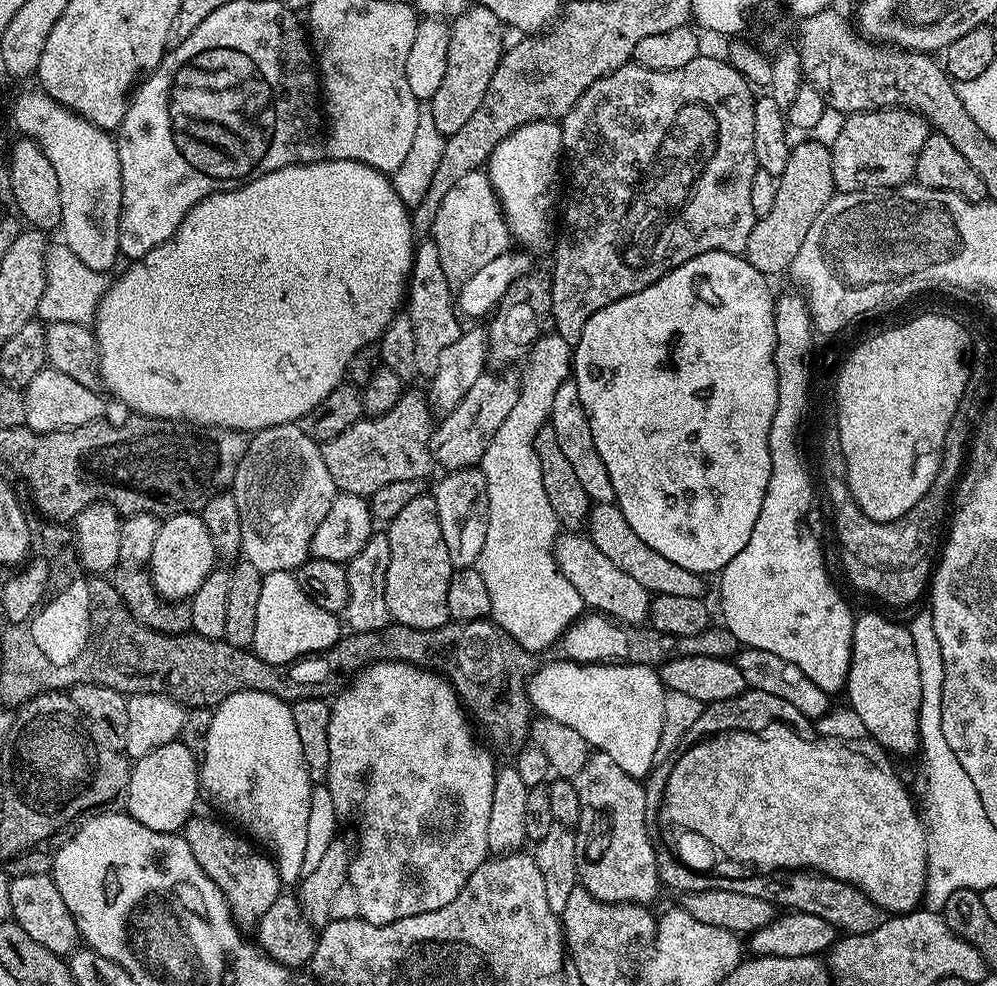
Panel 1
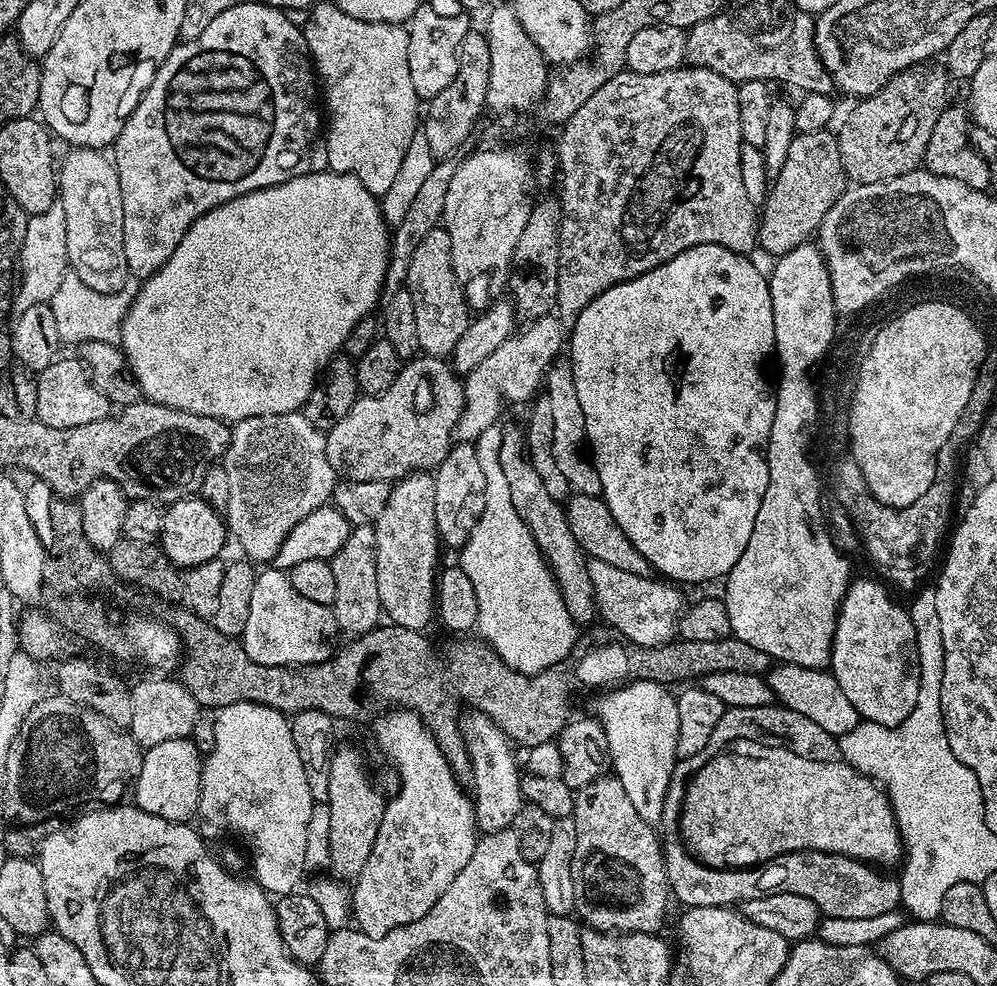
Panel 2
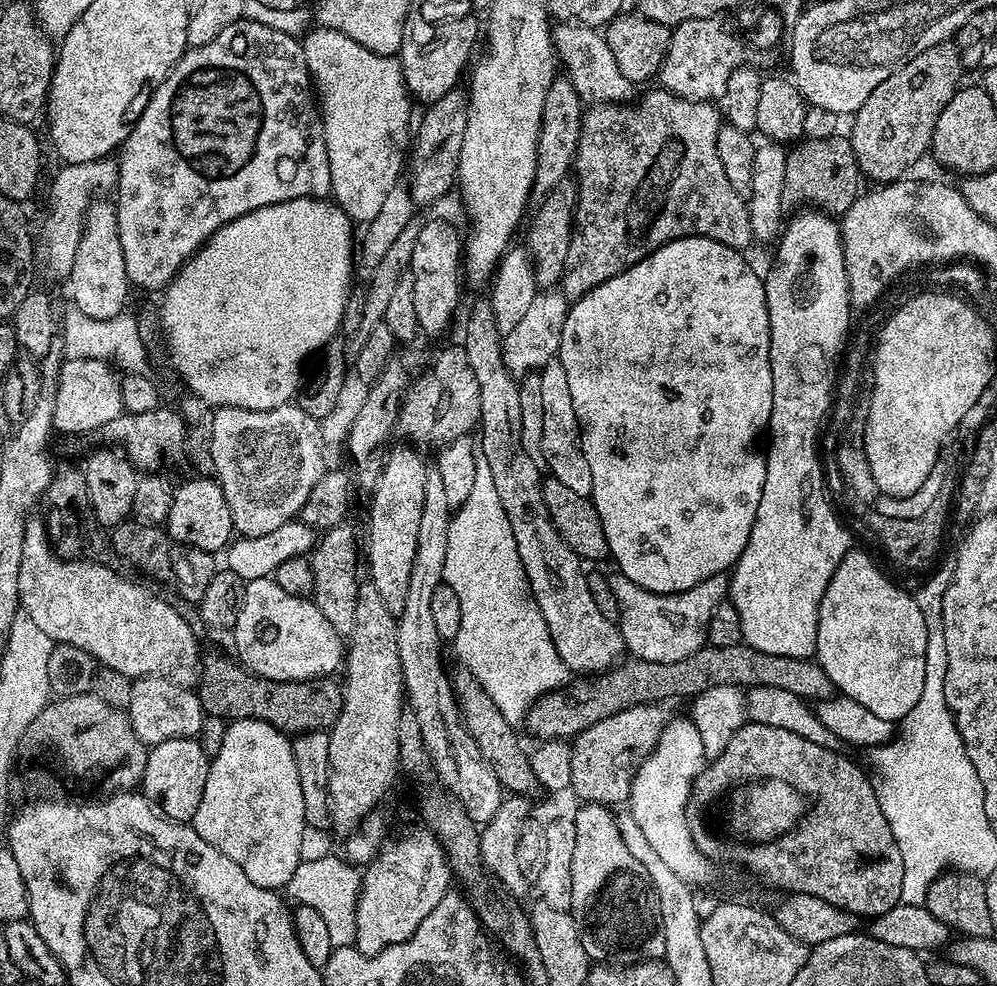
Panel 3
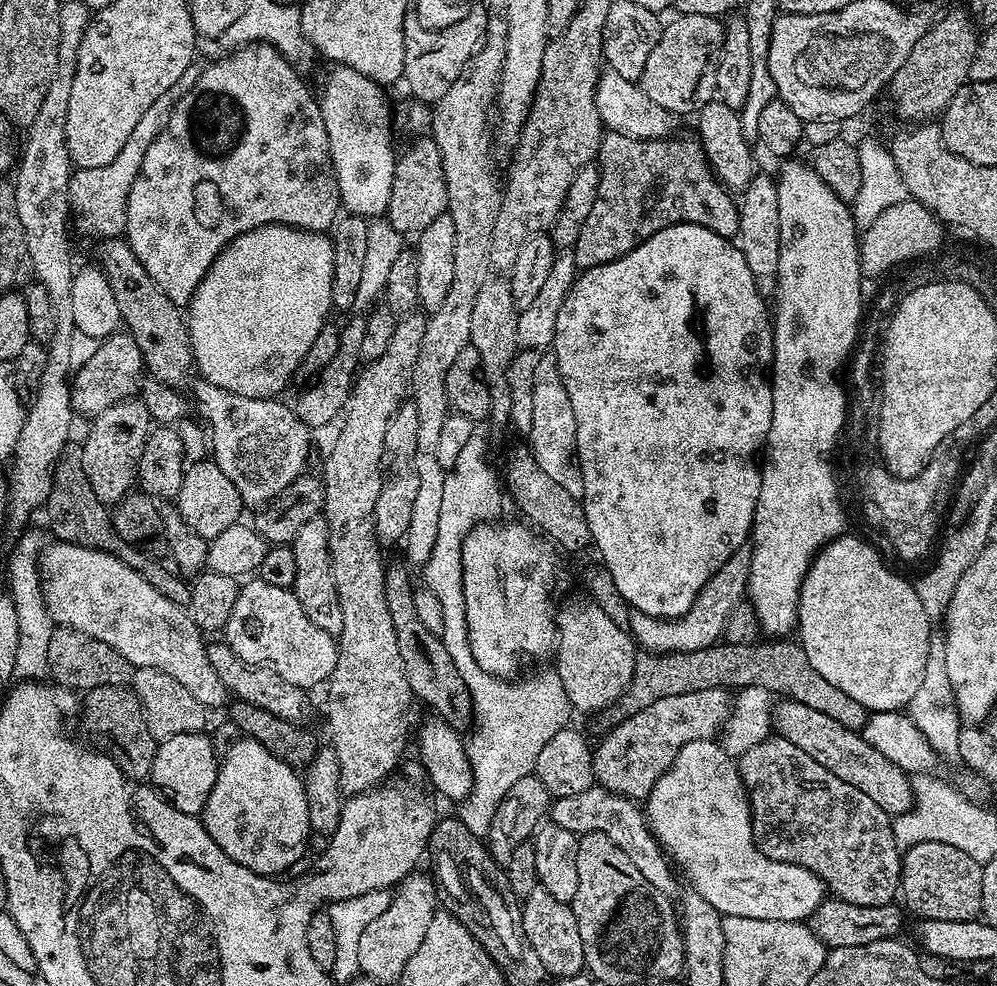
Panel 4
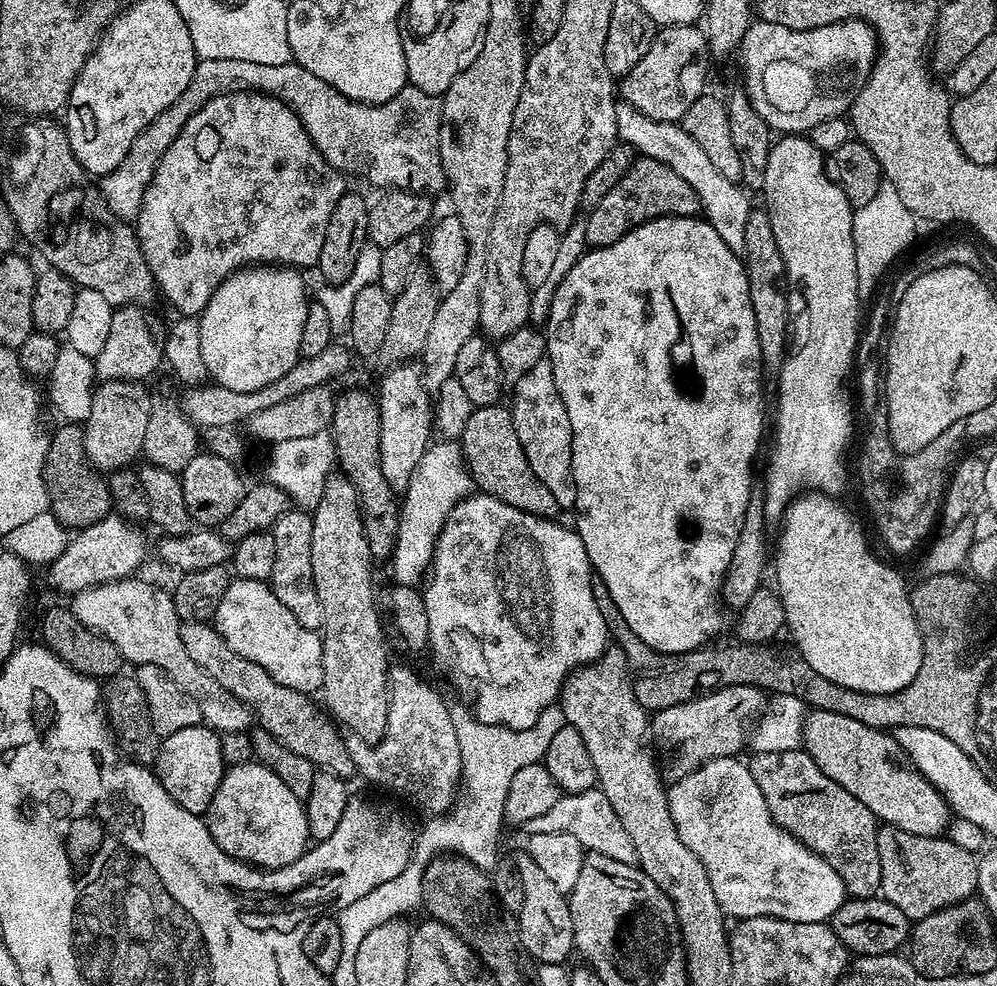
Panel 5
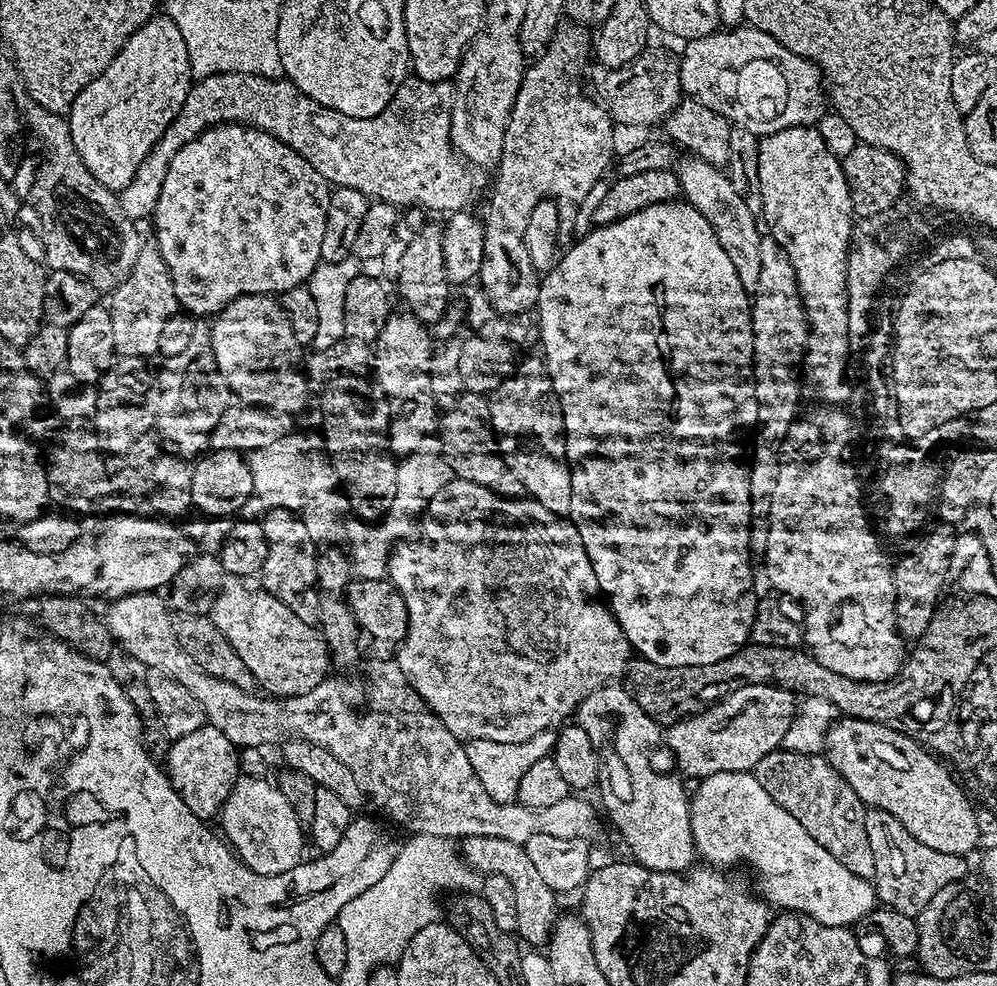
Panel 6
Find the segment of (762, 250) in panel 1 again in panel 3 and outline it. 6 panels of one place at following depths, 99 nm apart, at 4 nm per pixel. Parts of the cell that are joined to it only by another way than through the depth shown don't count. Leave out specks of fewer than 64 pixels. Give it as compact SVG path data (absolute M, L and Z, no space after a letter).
M837 134L817 140L804 138L788 152L786 158L784 199L789 205L804 204L800 206L811 206L825 214L843 214L861 195L860 180L862 173L847 135Z

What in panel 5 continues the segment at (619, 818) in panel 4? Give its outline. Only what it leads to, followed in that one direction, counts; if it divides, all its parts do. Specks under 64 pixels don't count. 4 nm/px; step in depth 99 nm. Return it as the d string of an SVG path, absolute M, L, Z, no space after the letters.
M599 790L561 794L558 802L554 802L554 806L546 810L546 814L534 818L526 828L529 833L574 834L574 838L578 838L578 842L588 852L606 854L606 858L614 858L627 864L636 864L638 860L636 846L630 840L630 834L626 834L626 826L622 826L618 814L614 812L614 806L610 806L606 794Z

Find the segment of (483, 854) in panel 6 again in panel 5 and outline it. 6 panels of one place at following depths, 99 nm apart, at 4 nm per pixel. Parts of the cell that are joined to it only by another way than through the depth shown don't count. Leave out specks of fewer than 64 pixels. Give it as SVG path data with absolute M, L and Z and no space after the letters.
M526 852L515 857L514 863L519 870L519 877L523 882L524 902L522 910L516 914L519 922L519 937L522 938L523 948L526 953L540 964L564 964L567 957L573 955L575 944L573 942L573 918L570 917L567 895L554 884L547 873L539 868L538 862L534 862Z

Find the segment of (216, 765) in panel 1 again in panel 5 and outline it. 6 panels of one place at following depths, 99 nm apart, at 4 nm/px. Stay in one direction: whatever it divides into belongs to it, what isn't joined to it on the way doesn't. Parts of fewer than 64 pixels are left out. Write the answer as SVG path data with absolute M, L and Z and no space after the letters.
M259 762L233 764L225 771L218 790L214 790L206 823L227 856L261 870L290 866L310 844L302 801L290 794L290 786L272 768Z

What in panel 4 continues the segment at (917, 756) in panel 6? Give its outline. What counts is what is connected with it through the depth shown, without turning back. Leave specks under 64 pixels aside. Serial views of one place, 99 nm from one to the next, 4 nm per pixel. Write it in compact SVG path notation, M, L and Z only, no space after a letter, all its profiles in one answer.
M781 699L772 709L772 726L775 735L794 742L794 746L810 754L818 766L826 766L830 774L842 778L842 782L850 782L850 786L862 790L862 794L870 794L870 799L878 802L878 806L882 806L889 816L901 816L912 808L914 797L909 773L894 766L890 758L878 754L878 750L874 750L874 746L870 746L870 742L866 742L860 732L846 730L842 722L834 722L834 718L822 714L822 710L785 699Z

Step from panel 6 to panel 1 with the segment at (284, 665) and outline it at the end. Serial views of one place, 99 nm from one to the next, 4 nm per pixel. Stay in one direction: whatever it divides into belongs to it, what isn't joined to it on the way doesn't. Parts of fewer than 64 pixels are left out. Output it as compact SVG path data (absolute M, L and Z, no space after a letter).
M265 572L262 582L262 595L258 598L258 622L254 624L254 638L250 648L258 658L271 664L293 664L306 656L323 654L333 648L342 635L342 624L337 613L322 610L315 602L310 602L306 590L296 580L292 572Z

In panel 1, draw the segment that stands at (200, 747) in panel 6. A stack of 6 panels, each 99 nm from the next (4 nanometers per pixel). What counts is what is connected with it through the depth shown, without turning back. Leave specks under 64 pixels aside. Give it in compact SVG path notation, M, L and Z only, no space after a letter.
M179 742L158 746L158 750L150 750L150 754L135 761L131 769L126 793L128 815L142 826L150 826L150 830L179 833L197 811L196 799L202 796L197 753Z

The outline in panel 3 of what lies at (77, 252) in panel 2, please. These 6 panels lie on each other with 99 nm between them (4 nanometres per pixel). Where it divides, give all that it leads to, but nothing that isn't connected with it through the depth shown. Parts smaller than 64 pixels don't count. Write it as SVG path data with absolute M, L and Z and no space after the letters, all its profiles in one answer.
M93 202L88 205L88 212L84 215L84 233L78 242L78 254L74 254L74 266L66 284L72 291L71 303L82 310L82 314L90 314L90 318L105 320L125 311L130 285L122 242L118 238L115 203Z

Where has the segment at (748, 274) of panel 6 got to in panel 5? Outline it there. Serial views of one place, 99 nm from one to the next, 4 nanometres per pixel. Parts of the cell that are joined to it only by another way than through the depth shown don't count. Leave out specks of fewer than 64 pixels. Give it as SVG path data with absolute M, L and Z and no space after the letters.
M620 102L616 105L616 135L623 143L632 147L633 153L654 158L670 166L670 170L674 170L678 178L686 178L686 182L690 182L690 190L694 190L700 200L700 207L708 224L718 230L718 238L722 238L722 242L726 242L730 250L743 253L746 218L750 218L754 211L753 205L748 205L748 192L737 181L722 178L722 174L718 174L718 169L710 163L710 157L702 151L702 146L698 146L698 142L694 142L694 138L686 134L683 126L671 120L646 118L642 110Z

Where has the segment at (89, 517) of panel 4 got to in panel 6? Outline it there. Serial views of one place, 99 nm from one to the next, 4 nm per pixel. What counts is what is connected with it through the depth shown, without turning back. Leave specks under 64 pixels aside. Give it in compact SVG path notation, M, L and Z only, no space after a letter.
M69 420L63 427L52 449L46 452L49 501L68 514L81 512L84 516L99 517L115 513L118 493L112 488L112 477L101 453L95 427L88 420Z

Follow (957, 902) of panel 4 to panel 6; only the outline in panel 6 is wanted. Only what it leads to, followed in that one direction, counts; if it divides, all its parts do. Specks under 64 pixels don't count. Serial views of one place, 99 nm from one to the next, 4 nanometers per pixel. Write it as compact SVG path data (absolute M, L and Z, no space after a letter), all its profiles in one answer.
M868 808L864 814L866 842L870 842L870 854L874 870L870 880L876 889L877 901L885 908L893 908L915 918L919 912L947 884L959 884L968 872L968 860L954 854L942 854L920 844L897 820L881 808Z

